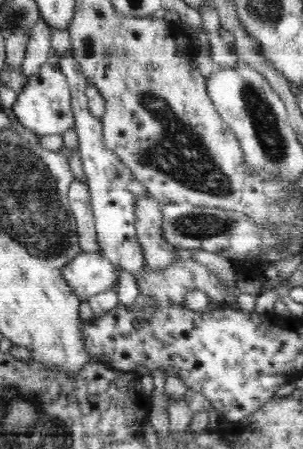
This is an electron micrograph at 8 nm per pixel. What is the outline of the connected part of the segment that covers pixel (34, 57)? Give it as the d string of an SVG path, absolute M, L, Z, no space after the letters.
M37 21L37 24L31 29L25 59L19 68L19 71L23 72L23 76L27 76L27 79L39 74L41 67L48 61L52 46L50 28L45 21Z

